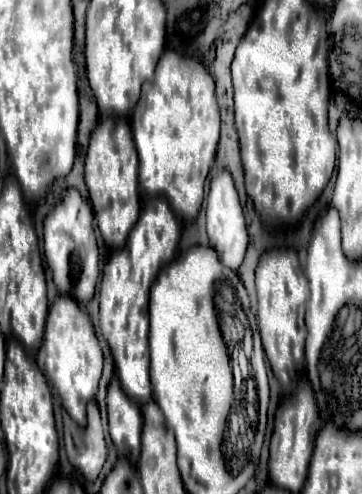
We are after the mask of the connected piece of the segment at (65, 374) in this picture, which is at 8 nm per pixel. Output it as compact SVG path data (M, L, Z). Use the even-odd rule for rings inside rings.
M58 296L50 308L44 334L44 352L44 376L48 384L56 388L56 394L70 418L80 428L86 428L86 406L90 400L94 400L102 376L102 350L90 316L70 296Z

